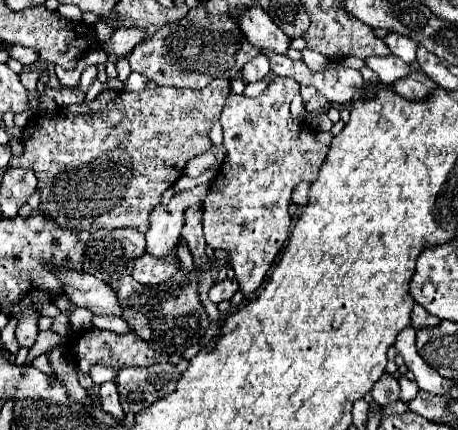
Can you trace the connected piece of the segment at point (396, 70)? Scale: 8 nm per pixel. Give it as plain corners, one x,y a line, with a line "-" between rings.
387,55
387,57
369,57
365,59
367,67
373,69
383,85
393,85
397,79
409,75
409,65
401,59
397,59
395,55

